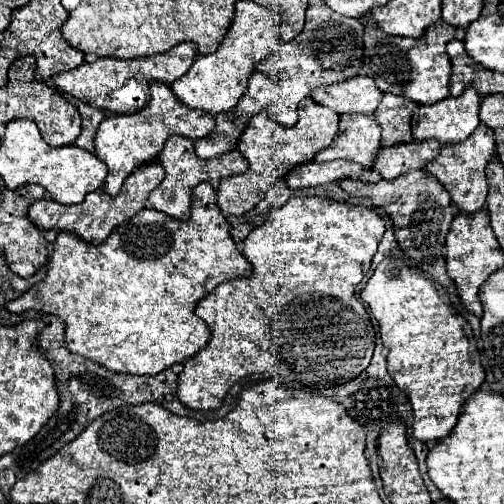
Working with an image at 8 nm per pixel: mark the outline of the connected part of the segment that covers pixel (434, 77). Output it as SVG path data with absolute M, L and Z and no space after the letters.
M362 14L360 22L364 24L364 74L374 78L376 86L382 92L404 94L406 98L418 104L434 104L448 96L450 90L450 60L446 54L446 44L454 38L454 26L438 20L420 38L402 38L390 36L378 28L372 14Z

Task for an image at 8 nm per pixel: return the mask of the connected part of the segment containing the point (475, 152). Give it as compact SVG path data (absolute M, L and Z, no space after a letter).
M480 124L466 142L458 142L454 146L440 146L438 158L426 166L426 170L436 176L444 188L450 192L452 202L458 210L462 212L474 212L484 206L486 196L488 196L488 182L486 182L486 164L494 158L494 130L490 130L486 124Z

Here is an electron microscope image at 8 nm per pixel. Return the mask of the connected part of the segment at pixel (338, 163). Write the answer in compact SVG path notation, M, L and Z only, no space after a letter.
M334 160L326 164L316 164L316 162L306 162L302 166L296 166L286 174L286 184L292 190L302 190L308 186L320 186L328 182L338 182L342 178L352 178L352 180L362 180L362 182L380 182L382 176L374 170L362 168L356 162L346 162L346 160Z

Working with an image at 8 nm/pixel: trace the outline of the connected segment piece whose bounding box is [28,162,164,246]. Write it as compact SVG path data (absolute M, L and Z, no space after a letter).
M150 162L150 164L144 164L140 166L138 170L134 170L126 182L122 184L122 190L118 196L108 196L104 190L96 190L96 192L90 192L86 194L84 202L82 204L60 204L52 198L42 198L42 200L36 200L32 206L30 206L30 220L40 228L40 230L50 230L50 228L58 228L58 230L72 230L76 232L82 240L86 242L92 242L94 246L102 244L104 238L110 236L110 232L122 224L128 216L132 218L134 212L140 212L142 208L146 208L146 202L148 202L148 194L162 182L164 178L164 168L158 164L158 162Z

